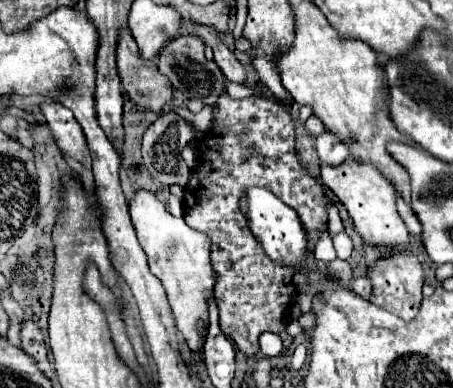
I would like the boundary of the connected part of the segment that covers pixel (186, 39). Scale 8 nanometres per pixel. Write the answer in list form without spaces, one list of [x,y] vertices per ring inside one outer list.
[[[176,36],[176,38],[172,38],[160,50],[156,64],[158,64],[160,74],[164,74],[170,80],[172,88],[182,92],[186,98],[196,98],[196,100],[202,100],[208,106],[214,106],[216,100],[220,98],[222,90],[224,90],[224,82],[226,82],[224,74],[220,72],[216,62],[208,62],[204,58],[204,44],[196,36]]]

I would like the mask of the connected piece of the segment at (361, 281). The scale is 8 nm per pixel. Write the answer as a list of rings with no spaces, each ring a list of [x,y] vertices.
[[[360,276],[360,278],[356,278],[356,280],[352,282],[352,290],[354,290],[358,296],[362,296],[362,298],[370,298],[372,284],[370,284],[370,280],[368,280],[366,276]]]

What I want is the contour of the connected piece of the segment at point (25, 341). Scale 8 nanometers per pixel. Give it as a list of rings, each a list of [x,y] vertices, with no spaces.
[[[24,320],[20,326],[20,338],[22,338],[22,350],[26,354],[30,354],[36,360],[46,358],[46,344],[44,344],[44,336],[42,330],[38,328],[38,324],[34,320]]]

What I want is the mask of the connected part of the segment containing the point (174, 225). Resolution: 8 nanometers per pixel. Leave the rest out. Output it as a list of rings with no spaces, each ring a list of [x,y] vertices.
[[[138,190],[136,198],[130,202],[130,216],[136,228],[140,246],[148,258],[150,272],[162,282],[166,288],[176,326],[184,336],[186,344],[192,352],[202,356],[204,338],[202,330],[208,330],[208,302],[214,296],[216,272],[210,264],[210,238],[202,232],[190,228],[184,220],[174,218],[166,206],[156,198],[156,194]]]

